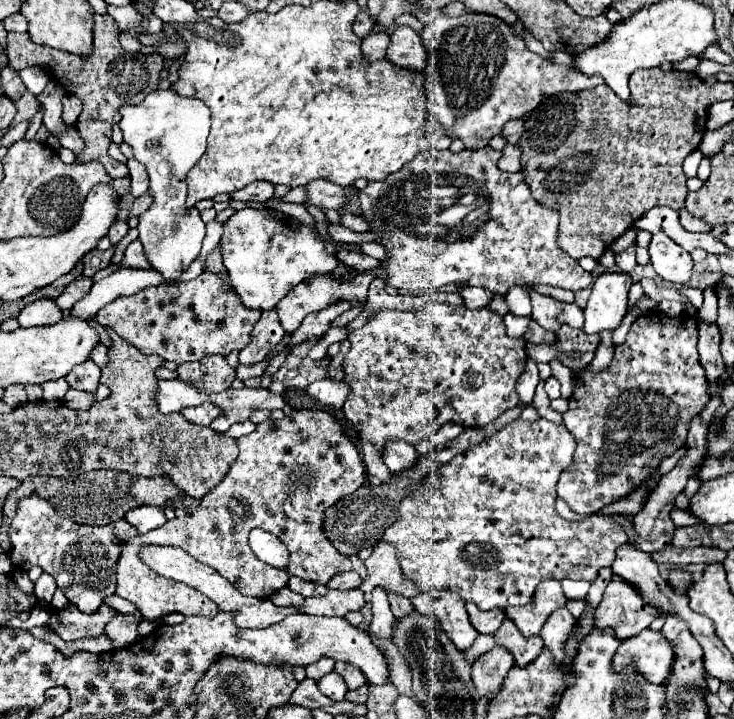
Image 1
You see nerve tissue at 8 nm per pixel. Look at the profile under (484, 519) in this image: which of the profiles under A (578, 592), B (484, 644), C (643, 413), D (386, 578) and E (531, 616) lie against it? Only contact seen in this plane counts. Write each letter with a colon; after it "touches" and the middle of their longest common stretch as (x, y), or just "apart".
A: touches (576, 580)
B: apart
C: touches (572, 456)
D: touches (399, 564)
E: touches (533, 593)

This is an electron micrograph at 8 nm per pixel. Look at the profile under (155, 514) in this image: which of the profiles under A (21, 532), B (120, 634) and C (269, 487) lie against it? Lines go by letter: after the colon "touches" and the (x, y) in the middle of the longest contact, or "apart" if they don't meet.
A: touches (132, 525)
B: apart
C: touches (153, 529)

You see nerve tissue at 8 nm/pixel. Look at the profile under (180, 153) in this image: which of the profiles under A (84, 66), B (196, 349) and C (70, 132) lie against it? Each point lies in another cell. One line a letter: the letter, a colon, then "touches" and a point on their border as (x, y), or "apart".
A: touches (134, 105)
B: touches (171, 282)
C: apart

